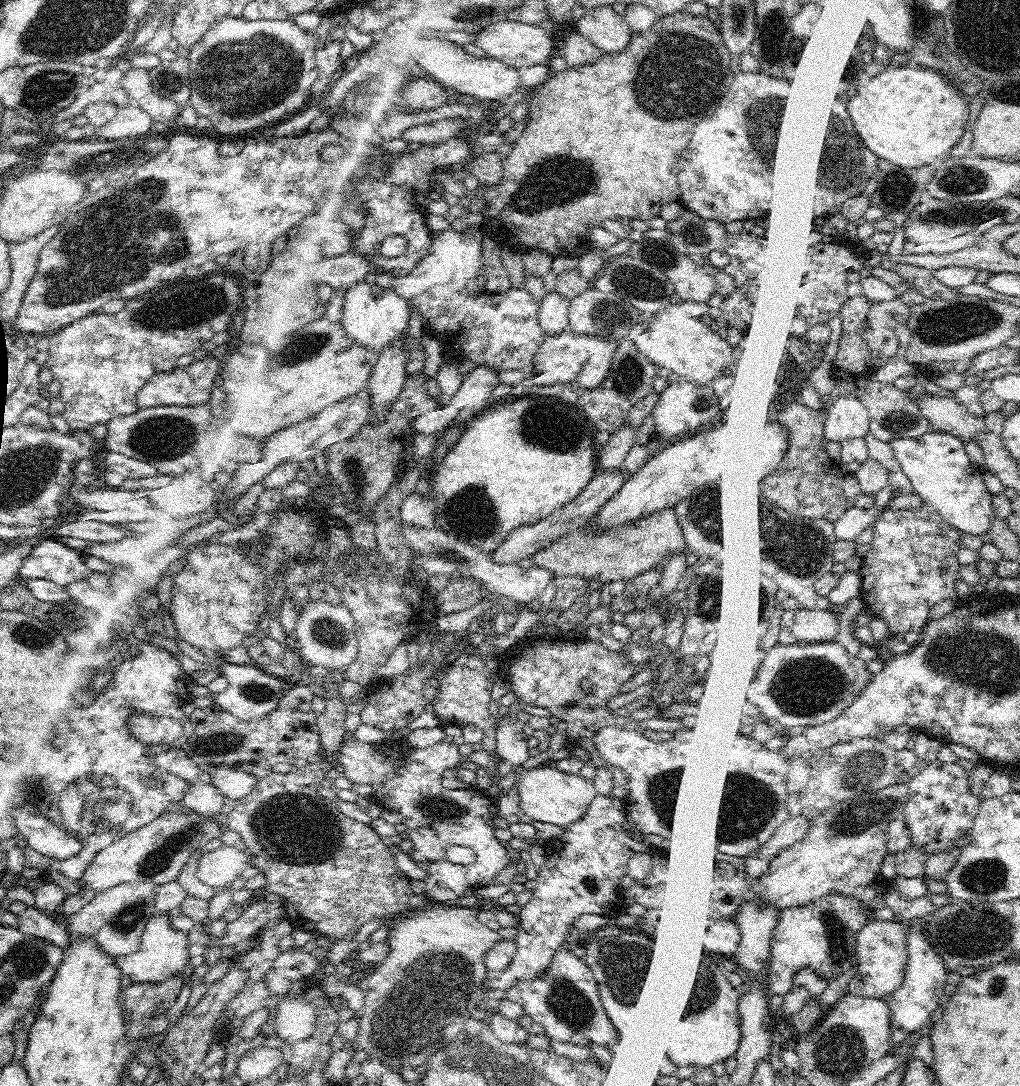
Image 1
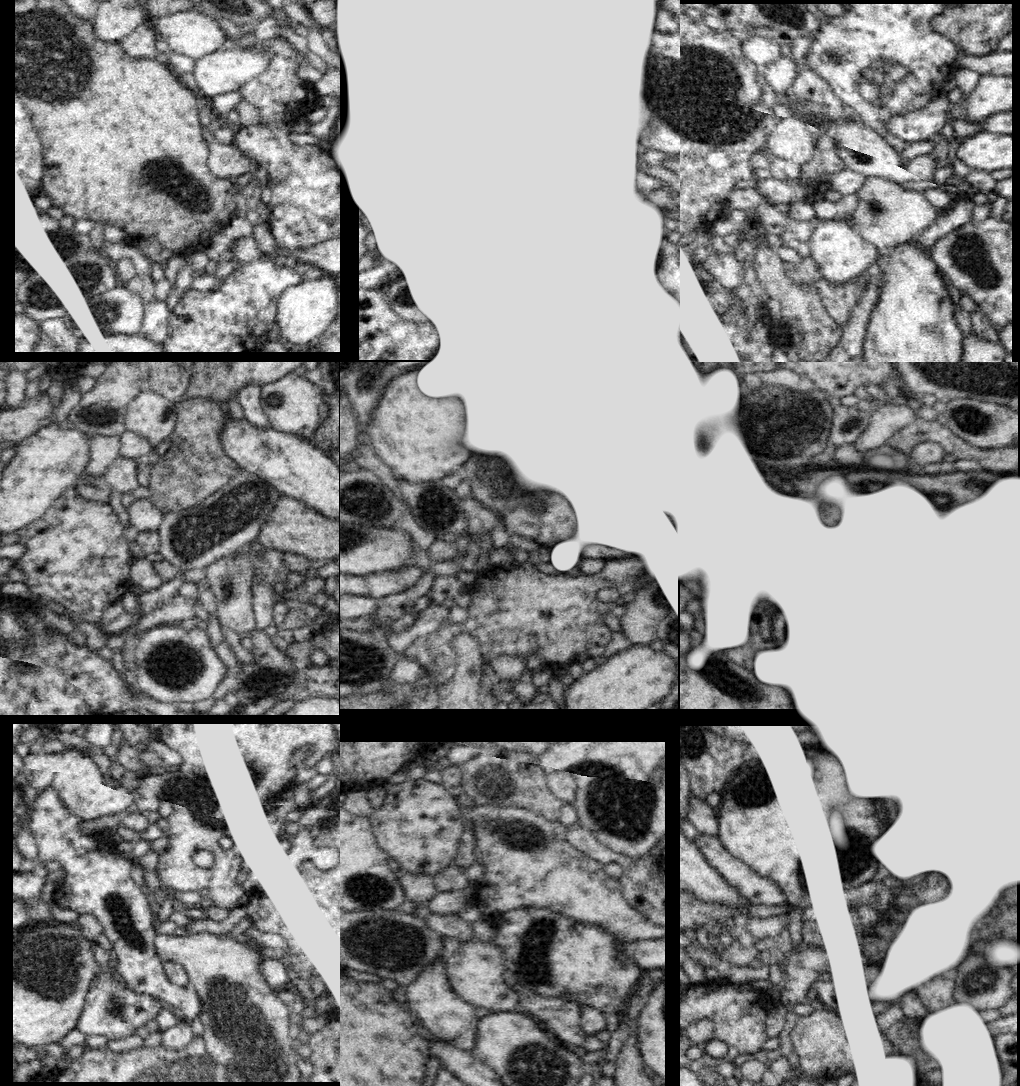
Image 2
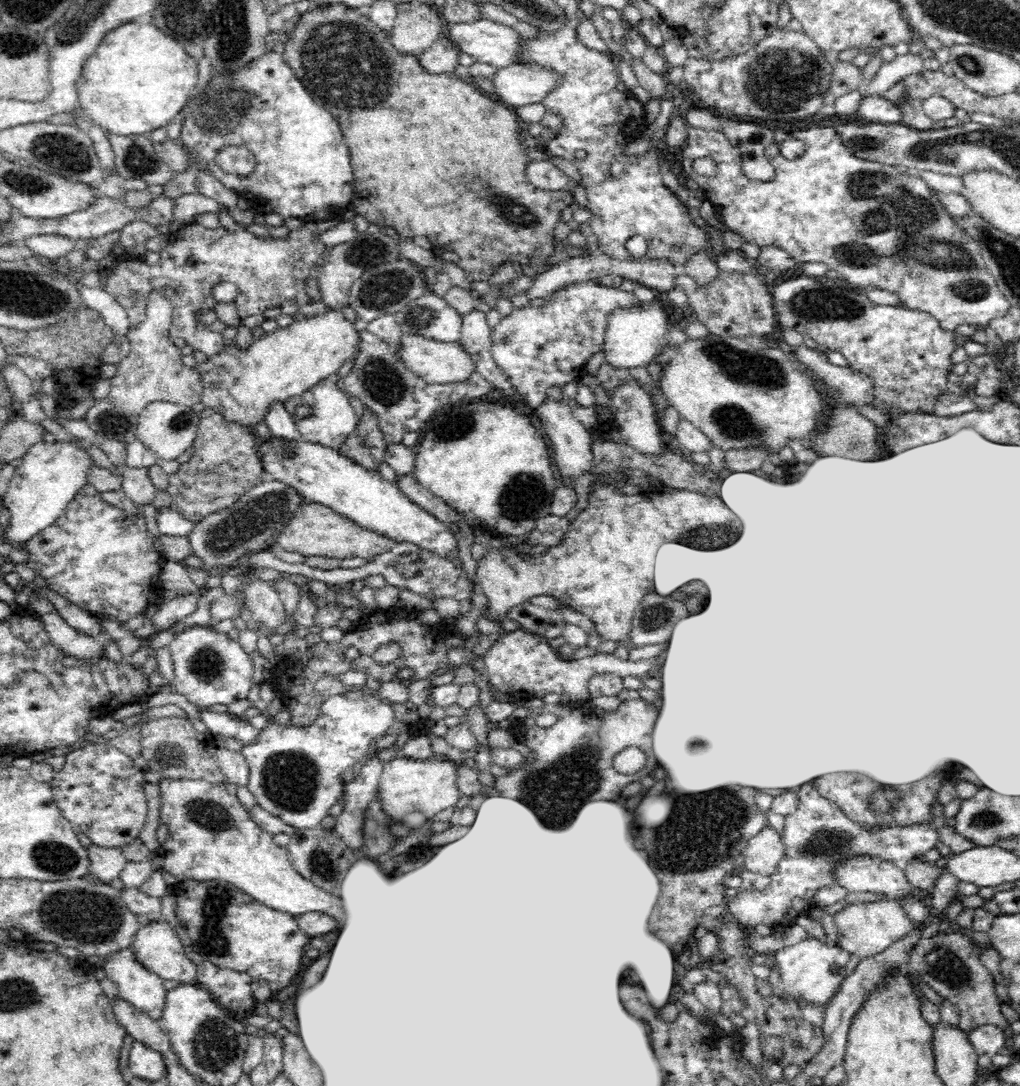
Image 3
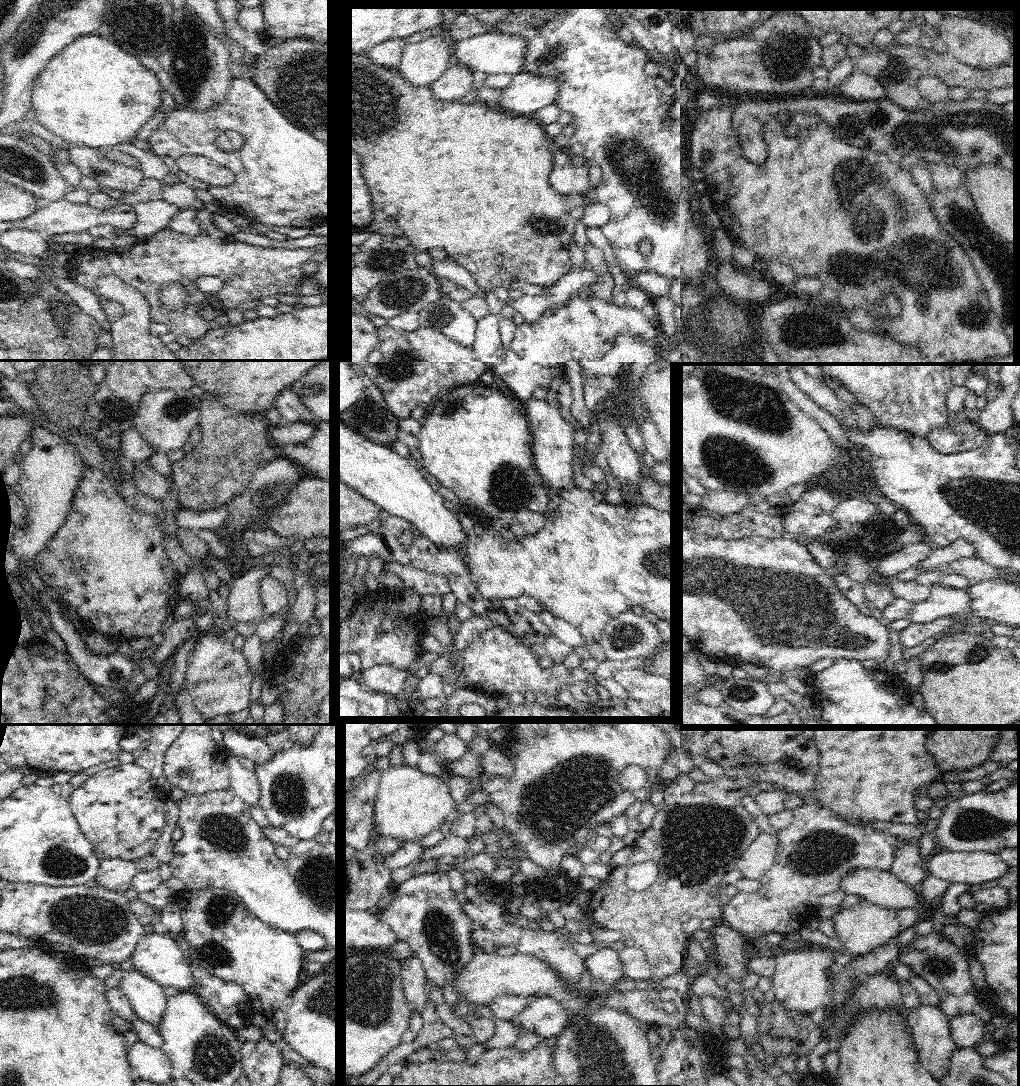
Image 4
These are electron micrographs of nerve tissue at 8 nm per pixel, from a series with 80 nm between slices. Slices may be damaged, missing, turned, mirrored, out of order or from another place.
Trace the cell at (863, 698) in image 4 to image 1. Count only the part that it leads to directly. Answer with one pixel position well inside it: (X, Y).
(95, 779)

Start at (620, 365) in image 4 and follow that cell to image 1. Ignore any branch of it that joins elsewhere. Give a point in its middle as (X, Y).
(376, 319)

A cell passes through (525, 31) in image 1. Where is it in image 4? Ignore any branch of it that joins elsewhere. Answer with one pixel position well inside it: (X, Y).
(483, 53)

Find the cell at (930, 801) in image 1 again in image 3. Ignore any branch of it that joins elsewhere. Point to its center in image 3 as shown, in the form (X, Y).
(101, 791)

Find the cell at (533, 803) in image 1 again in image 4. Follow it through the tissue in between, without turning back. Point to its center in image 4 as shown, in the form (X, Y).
(407, 804)

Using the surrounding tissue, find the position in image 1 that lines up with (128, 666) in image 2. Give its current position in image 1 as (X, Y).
(860, 685)

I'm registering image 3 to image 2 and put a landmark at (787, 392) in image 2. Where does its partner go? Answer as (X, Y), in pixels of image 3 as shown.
(792, 46)

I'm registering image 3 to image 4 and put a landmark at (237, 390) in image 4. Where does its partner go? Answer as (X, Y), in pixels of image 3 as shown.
(234, 411)

